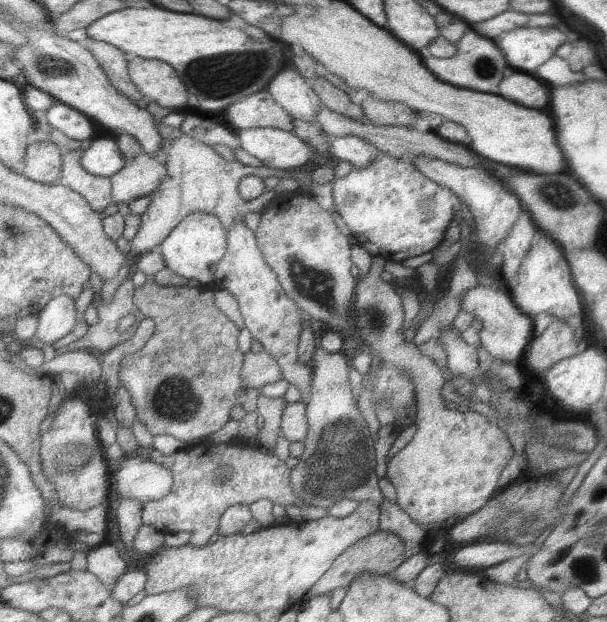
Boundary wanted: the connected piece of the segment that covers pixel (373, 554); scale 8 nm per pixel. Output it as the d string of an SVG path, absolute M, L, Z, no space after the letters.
M376 531L360 541L356 541L352 547L344 549L336 559L334 563L330 565L330 569L316 581L316 585L310 587L310 591L306 593L306 597L316 597L316 595L324 595L324 593L330 593L338 587L346 587L350 585L350 581L354 577L358 577L360 573L372 573L372 575L386 575L390 571L394 571L402 561L404 561L404 551L408 549L408 545L404 545L398 537L394 537L392 533L388 531Z

